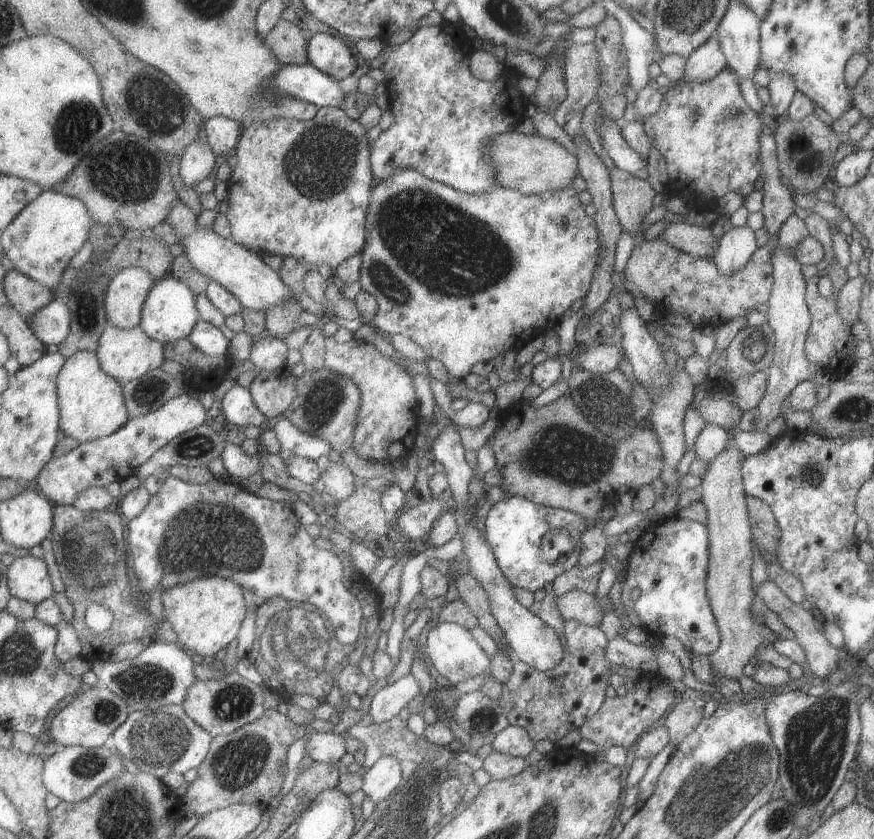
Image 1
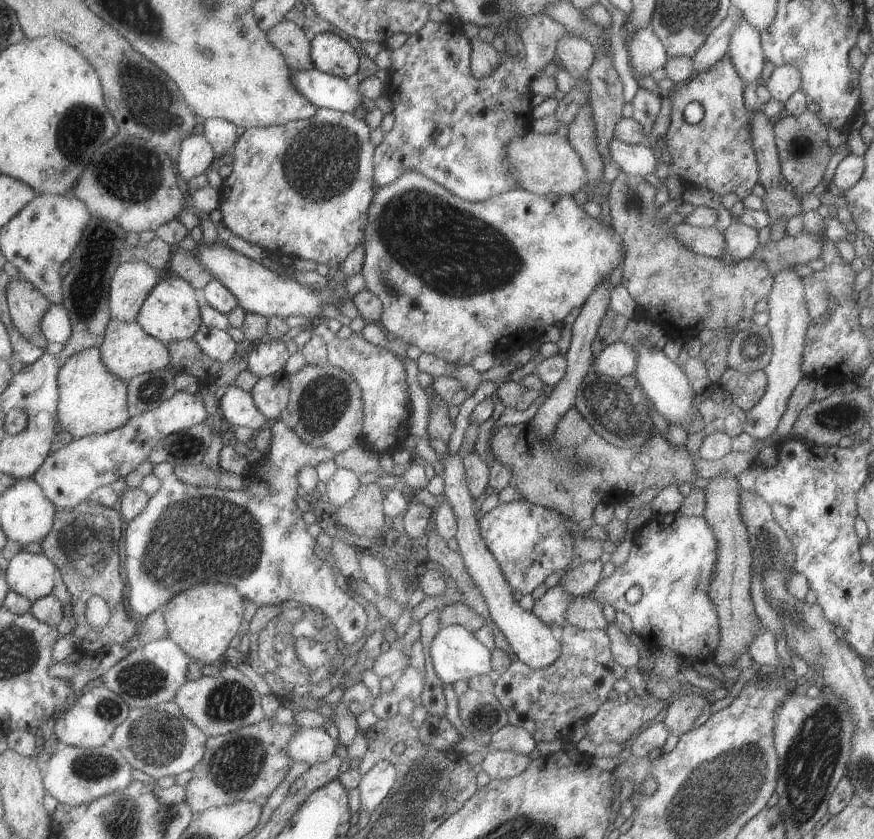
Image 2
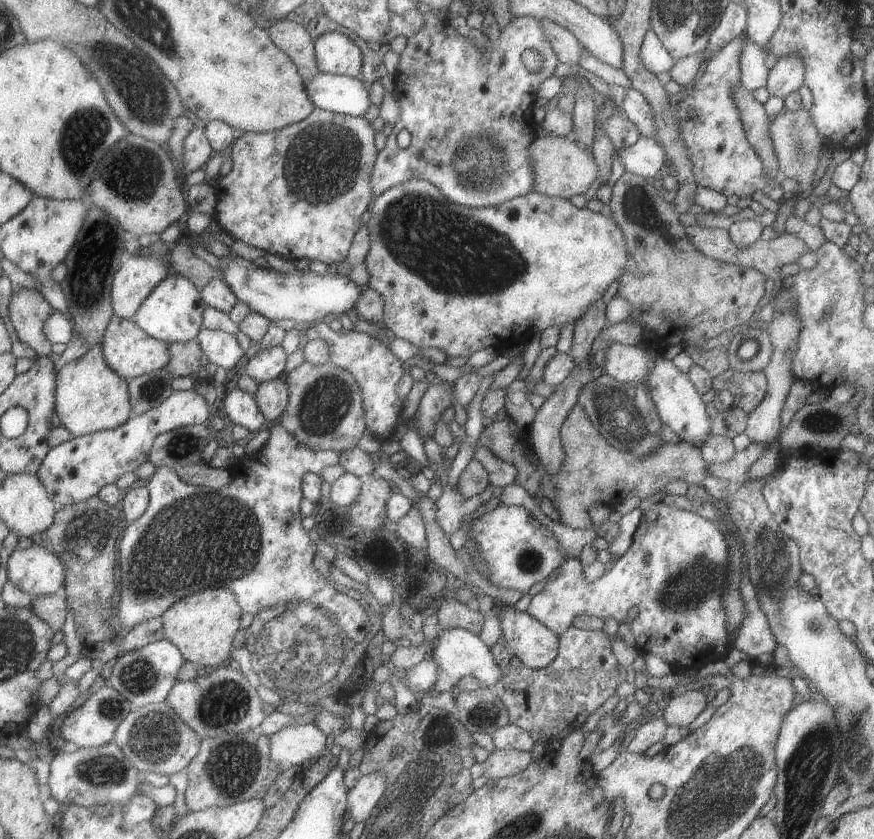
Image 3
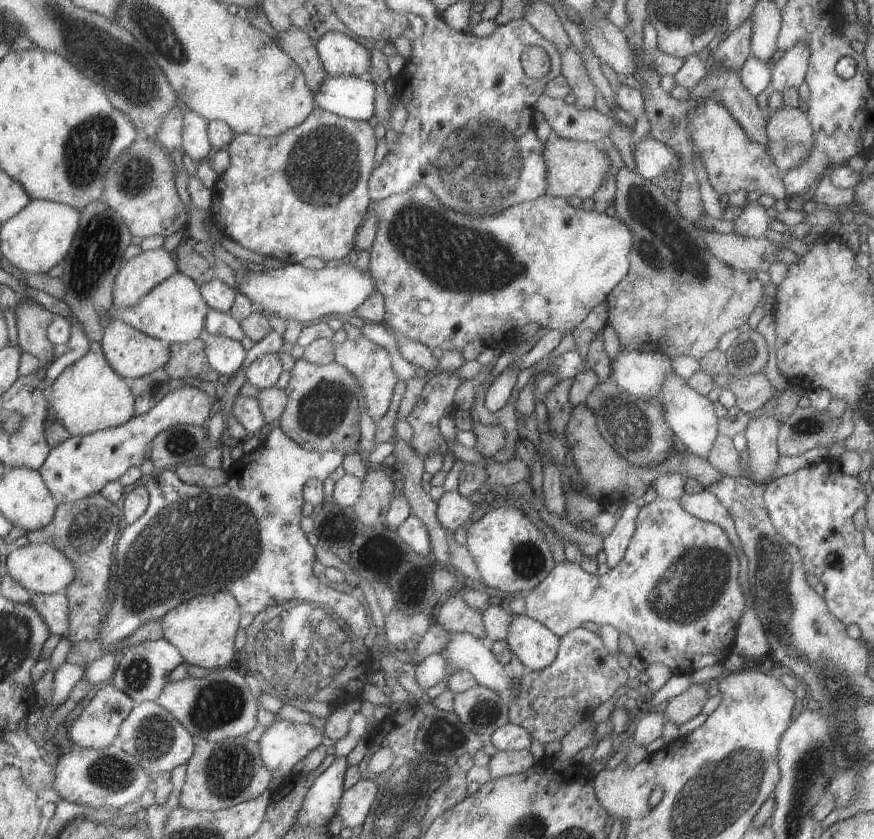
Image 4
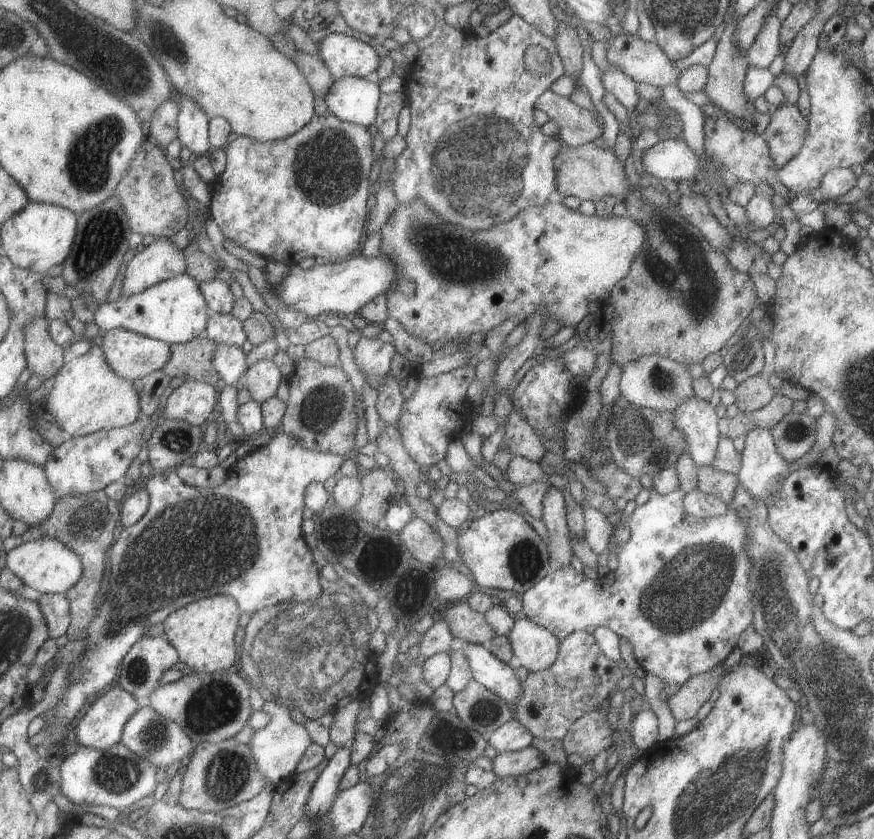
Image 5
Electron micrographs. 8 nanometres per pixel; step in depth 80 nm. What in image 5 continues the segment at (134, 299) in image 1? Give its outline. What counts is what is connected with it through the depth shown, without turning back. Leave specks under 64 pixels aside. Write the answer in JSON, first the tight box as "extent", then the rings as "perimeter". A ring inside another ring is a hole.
{"extent":[120,237,188,296],"perimeter":[[[159,237],[129,261],[124,272],[120,296],[133,296],[179,276],[188,269],[183,250],[171,244],[169,237]]]}

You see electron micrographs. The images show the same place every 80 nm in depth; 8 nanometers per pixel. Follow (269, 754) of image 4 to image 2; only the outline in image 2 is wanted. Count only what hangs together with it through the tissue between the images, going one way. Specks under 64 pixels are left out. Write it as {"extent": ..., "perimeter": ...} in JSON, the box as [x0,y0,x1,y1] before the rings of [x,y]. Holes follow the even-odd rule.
{"extent":[288,727,339,763],"perimeter":[[[321,727],[302,728],[289,743],[288,755],[292,762],[324,763],[336,756],[339,744]]]}

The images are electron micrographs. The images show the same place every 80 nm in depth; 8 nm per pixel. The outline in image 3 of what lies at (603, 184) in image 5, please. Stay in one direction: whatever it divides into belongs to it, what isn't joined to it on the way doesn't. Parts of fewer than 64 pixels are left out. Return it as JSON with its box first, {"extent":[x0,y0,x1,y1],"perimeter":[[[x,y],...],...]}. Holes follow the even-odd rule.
{"extent":[528,135,598,199],"perimeter":[[[541,135],[528,146],[531,166],[535,170],[535,188],[532,192],[548,197],[569,199],[574,194],[584,194],[597,176],[598,168],[591,151],[583,150],[569,136]]]}

